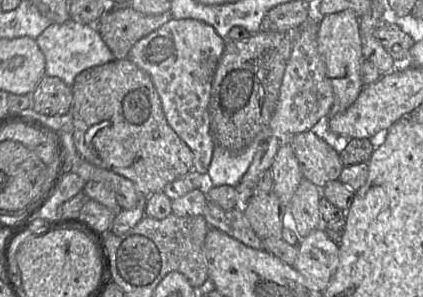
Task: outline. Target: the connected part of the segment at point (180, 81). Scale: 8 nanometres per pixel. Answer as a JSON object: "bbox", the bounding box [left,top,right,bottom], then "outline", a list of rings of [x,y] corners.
{"bbox":[126,18,226,174],"outline":[[[172,18],[137,41],[126,58],[151,77],[169,126],[192,151],[193,169],[200,174],[207,173],[215,149],[210,135],[208,105],[212,81],[226,41],[205,22]]]}

